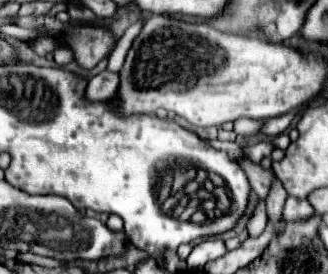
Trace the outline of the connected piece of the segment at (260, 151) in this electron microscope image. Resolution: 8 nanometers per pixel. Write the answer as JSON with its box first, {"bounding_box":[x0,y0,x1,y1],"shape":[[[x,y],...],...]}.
{"bounding_box":[243,142,273,164],"shape":[[[259,142],[253,146],[243,146],[243,156],[253,164],[261,164],[261,160],[271,154],[271,150],[273,150],[271,142]]]}

